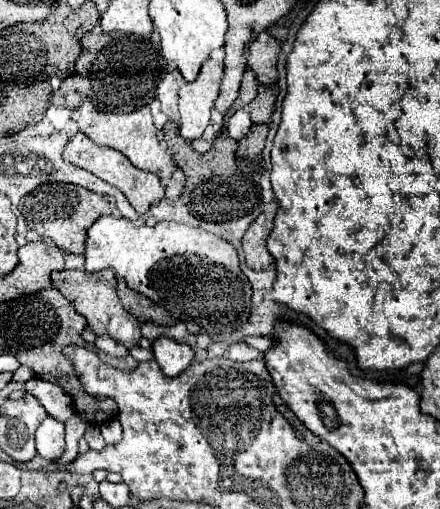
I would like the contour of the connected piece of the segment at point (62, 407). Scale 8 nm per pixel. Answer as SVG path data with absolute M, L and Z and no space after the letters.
M30 378L24 384L24 388L26 388L26 394L32 394L34 398L38 398L38 402L44 406L48 416L52 416L60 422L66 422L74 414L72 398L58 384Z

